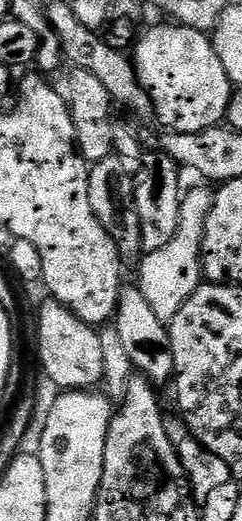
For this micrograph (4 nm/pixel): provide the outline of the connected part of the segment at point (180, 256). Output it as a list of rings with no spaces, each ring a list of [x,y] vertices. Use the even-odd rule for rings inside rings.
[[[194,188],[185,193],[180,206],[180,226],[176,226],[176,234],[172,242],[164,246],[164,250],[145,253],[137,265],[138,289],[148,298],[156,318],[169,322],[176,318],[180,306],[192,298],[192,294],[203,283],[202,275],[202,239],[204,226],[208,222],[208,214],[214,205],[214,192],[206,188]]]

